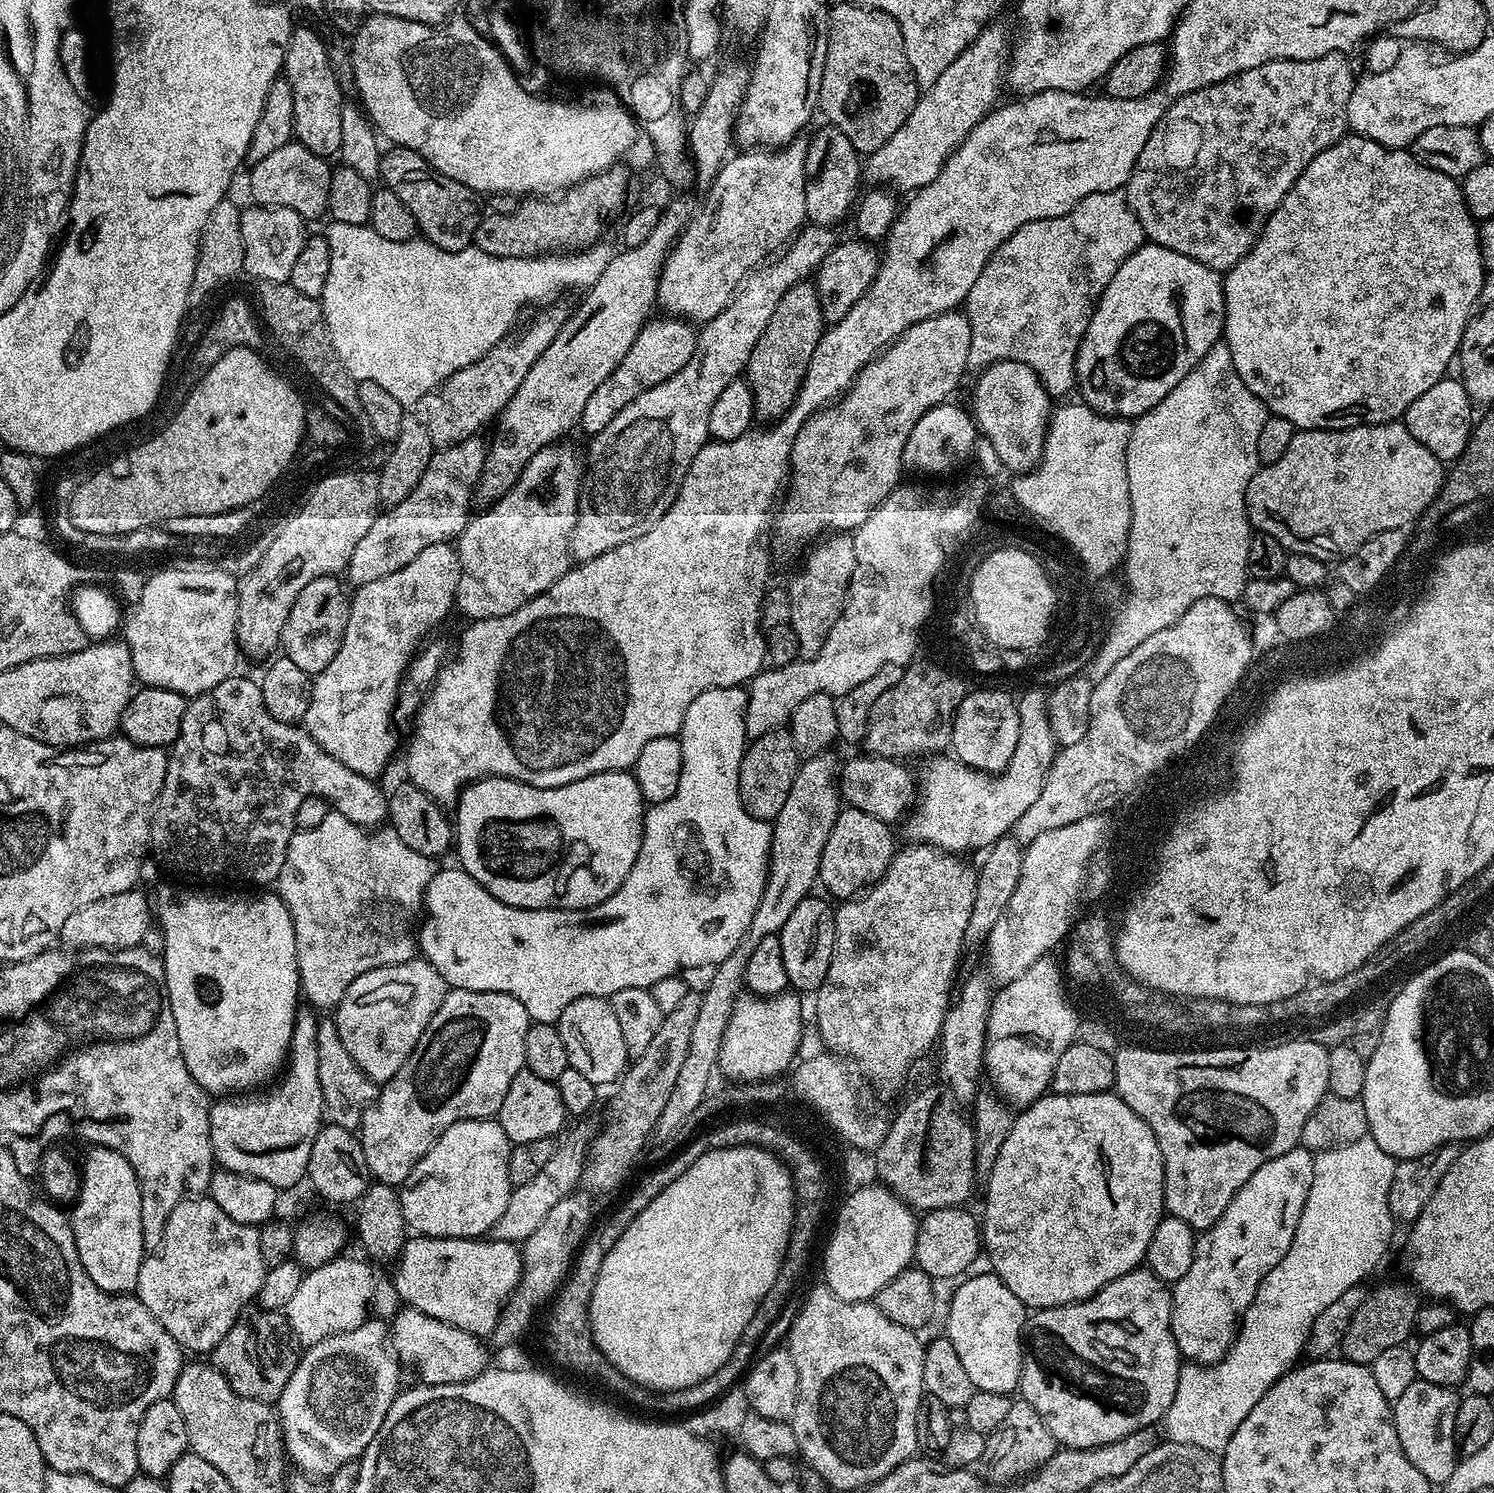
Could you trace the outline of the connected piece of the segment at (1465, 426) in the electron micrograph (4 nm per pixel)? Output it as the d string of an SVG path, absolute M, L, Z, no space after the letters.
M1445 378L1434 382L1434 386L1430 386L1422 398L1414 398L1414 402L1410 402L1402 423L1414 438L1418 438L1418 442L1422 442L1422 446L1426 446L1426 450L1430 450L1430 454L1442 462L1455 462L1464 455L1474 432L1472 408L1474 409L1474 401L1468 397L1463 383L1456 378Z

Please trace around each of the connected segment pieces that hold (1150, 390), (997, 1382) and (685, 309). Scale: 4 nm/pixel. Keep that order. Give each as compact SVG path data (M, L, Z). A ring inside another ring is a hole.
M1145 242L1141 244L1137 252L1124 259L1122 266L1118 266L1114 278L1110 278L1106 290L1101 294L1100 301L1093 307L1092 317L1086 326L1086 334L1078 346L1076 355L1076 382L1078 393L1080 392L1079 399L1094 411L1101 412L1103 416L1135 418L1146 414L1146 410L1158 406L1158 402L1162 402L1162 398L1166 398L1166 394L1170 394L1170 390L1174 390L1174 386L1178 386L1178 382L1182 382L1182 378L1186 378L1186 374L1190 374L1190 370L1198 366L1198 362L1202 362L1210 346L1221 343L1223 334L1224 282L1221 273L1202 266L1202 262L1194 262L1194 258L1186 258L1186 254L1178 254L1174 250L1166 250L1157 244Z
M969 1275L960 1282L965 1284L955 1285L956 1293L948 1304L946 1335L950 1342L954 1342L958 1359L962 1361L966 1374L970 1374L970 1382L974 1382L976 1389L981 1392L1012 1394L1020 1387L1024 1365L1026 1309L1024 1303L1010 1294L1010 1290L996 1275L987 1275Z
M797 138L776 151L741 151L741 156L733 155L721 164L720 171L707 189L709 192L704 205L698 208L684 227L664 263L656 298L659 307L668 311L665 313L688 322L707 322L714 319L732 301L740 285L744 283L744 277L765 263L770 254L779 253L805 227L808 220L804 173L807 153L808 140Z

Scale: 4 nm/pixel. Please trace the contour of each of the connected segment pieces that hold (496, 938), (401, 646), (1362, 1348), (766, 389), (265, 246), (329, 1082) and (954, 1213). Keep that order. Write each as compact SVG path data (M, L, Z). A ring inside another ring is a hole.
M743 687L711 688L690 706L684 715L684 721L678 733L678 739L682 746L682 774L678 778L678 790L674 790L674 798L666 798L666 802L651 805L644 813L644 833L642 834L642 846L638 850L638 858L634 858L634 866L630 866L630 874L618 886L610 898L606 898L598 906L593 908L577 908L575 912L567 912L565 908L515 908L504 904L498 898L494 898L484 887L479 884L469 872L459 866L453 868L441 867L432 877L430 886L424 895L422 909L422 927L418 932L418 948L423 959L442 974L449 989L465 988L471 992L501 992L510 994L526 1006L526 1014L529 1021L555 1025L560 1019L562 1010L570 1006L583 996L602 996L611 998L618 990L630 990L631 988L651 989L654 982L658 982L667 976L683 973L683 968L704 968L720 964L742 942L746 930L750 926L750 918L754 918L754 910L758 910L758 902L764 893L764 883L768 880L768 858L772 854L772 824L767 820L759 820L751 816L742 806L740 801L740 787L738 786L738 774L740 763L744 757L746 737L744 734L744 711L748 705L748 693Z
M451 543L426 546L410 566L378 578L378 582L366 582L355 589L350 600L350 614L346 622L346 634L334 662L326 670L315 673L310 694L310 706L306 710L302 727L304 731L354 774L369 778L379 777L379 772L388 764L396 752L396 736L392 733L392 720L396 711L396 696L400 693L400 682L412 657L421 647L424 635L439 620L444 620L454 608L454 597L460 577L460 553Z
M1407 1283L1405 1284L1380 1284L1373 1292L1369 1291L1365 1295L1358 1310L1348 1321L1348 1329L1342 1345L1343 1359L1370 1366L1374 1358L1378 1358L1378 1354L1383 1354L1391 1348L1401 1347L1407 1341L1404 1339L1410 1334L1413 1335L1416 1315L1422 1300Z
M801 282L790 286L786 294L778 298L778 306L774 306L774 314L770 314L766 330L762 330L762 338L758 338L754 350L750 350L746 369L746 379L754 394L757 421L775 422L786 415L800 393L814 350L825 331L815 283Z
M245 207L242 218L242 250L244 251L243 271L253 276L253 281L288 283L290 270L298 258L306 239L306 221L289 208Z
M321 1019L316 1026L316 1046L318 1052L318 1082L322 1086L322 1098L327 1119L333 1124L359 1129L364 1112L371 1106L378 1095L378 1085L370 1080L361 1070L358 1062L350 1058L350 1050L342 1046L342 1038L336 1029L335 1019Z
M967 1207L943 1208L933 1212L925 1212L919 1217L916 1226L915 1267L922 1269L933 1281L952 1280L963 1277L968 1267L982 1252L982 1228L974 1217L968 1213Z

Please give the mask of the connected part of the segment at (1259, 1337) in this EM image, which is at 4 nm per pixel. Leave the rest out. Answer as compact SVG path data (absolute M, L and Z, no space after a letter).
M1370 1138L1350 1142L1350 1146L1342 1146L1338 1150L1321 1152L1315 1157L1314 1182L1310 1182L1310 1194L1298 1218L1290 1250L1286 1250L1282 1262L1278 1262L1278 1266L1274 1266L1274 1270L1270 1270L1270 1274L1266 1274L1258 1286L1254 1302L1250 1302L1244 1319L1240 1321L1240 1330L1232 1349L1217 1364L1188 1362L1181 1367L1174 1402L1170 1402L1162 1421L1163 1431L1168 1431L1167 1439L1171 1443L1189 1444L1207 1452L1223 1453L1230 1438L1234 1438L1234 1430L1238 1430L1238 1426L1242 1426L1242 1418L1246 1418L1246 1414L1258 1406L1262 1394L1266 1394L1274 1382L1292 1371L1301 1359L1300 1355L1305 1355L1314 1318L1318 1318L1326 1306L1338 1302L1346 1290L1363 1285L1363 1280L1379 1266L1380 1259L1392 1244L1394 1221L1388 1195L1390 1182L1394 1182L1396 1165L1397 1161Z

